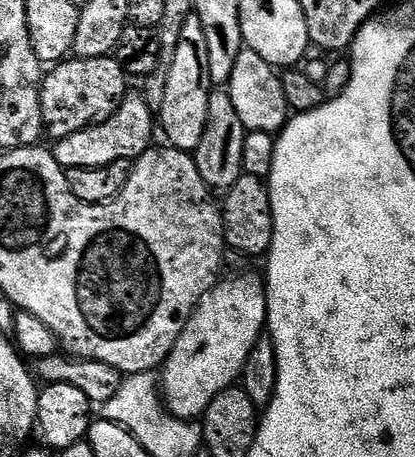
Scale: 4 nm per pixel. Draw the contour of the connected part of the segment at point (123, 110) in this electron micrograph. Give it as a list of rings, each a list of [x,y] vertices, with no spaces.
[[[128,95],[120,103],[119,109],[112,117],[105,119],[100,125],[90,125],[87,129],[77,131],[54,146],[53,152],[57,163],[64,170],[73,167],[101,167],[105,163],[113,163],[117,159],[134,162],[146,149],[152,148],[151,136],[157,133],[157,121],[153,109],[147,106],[143,97]]]

